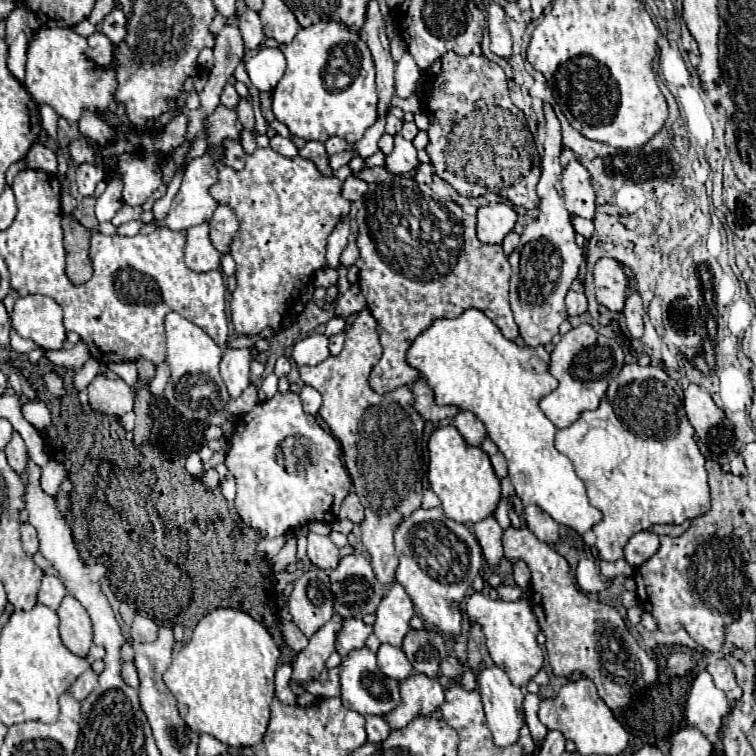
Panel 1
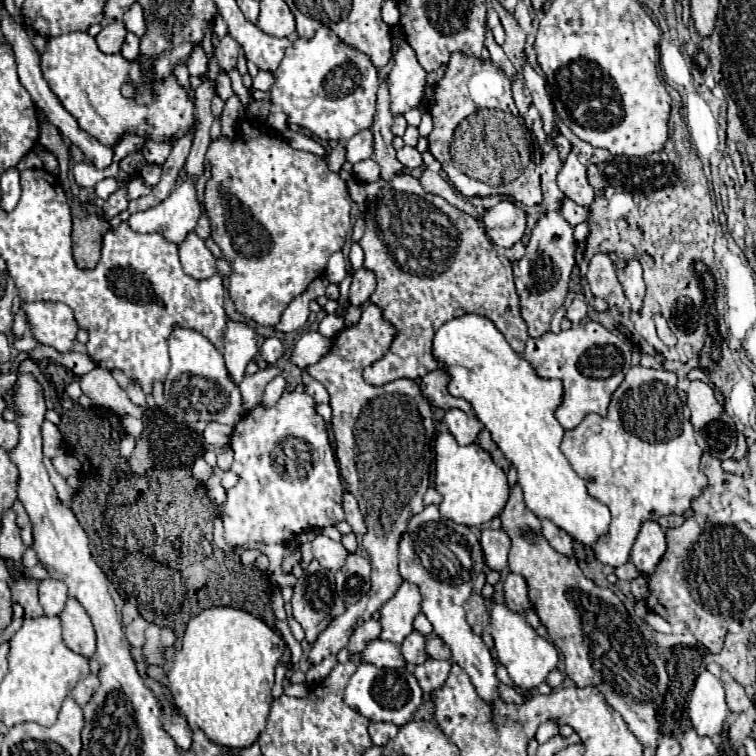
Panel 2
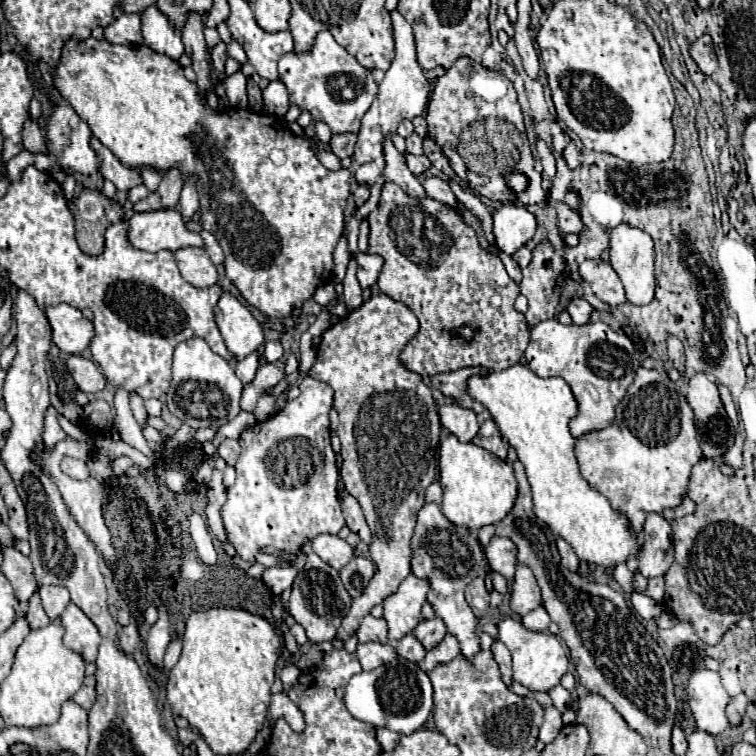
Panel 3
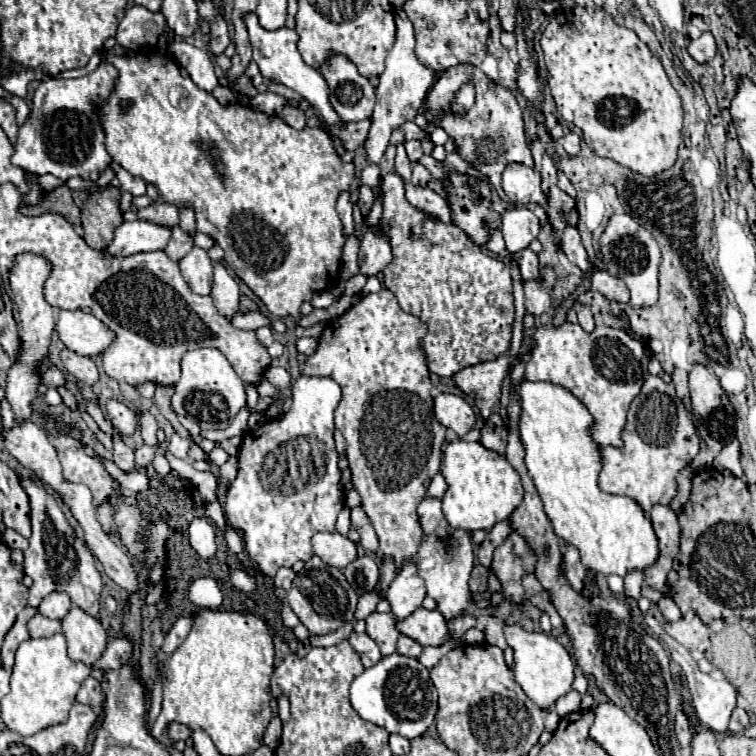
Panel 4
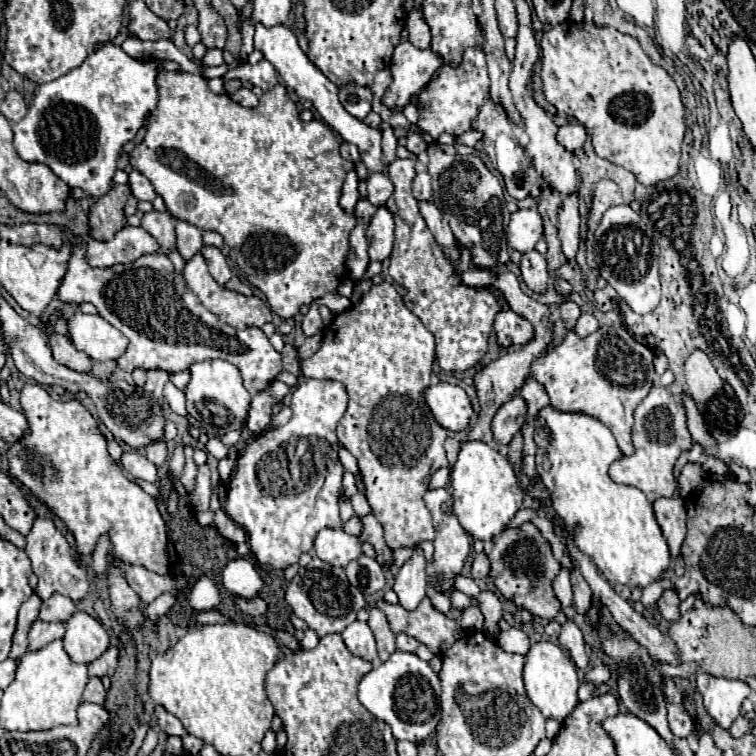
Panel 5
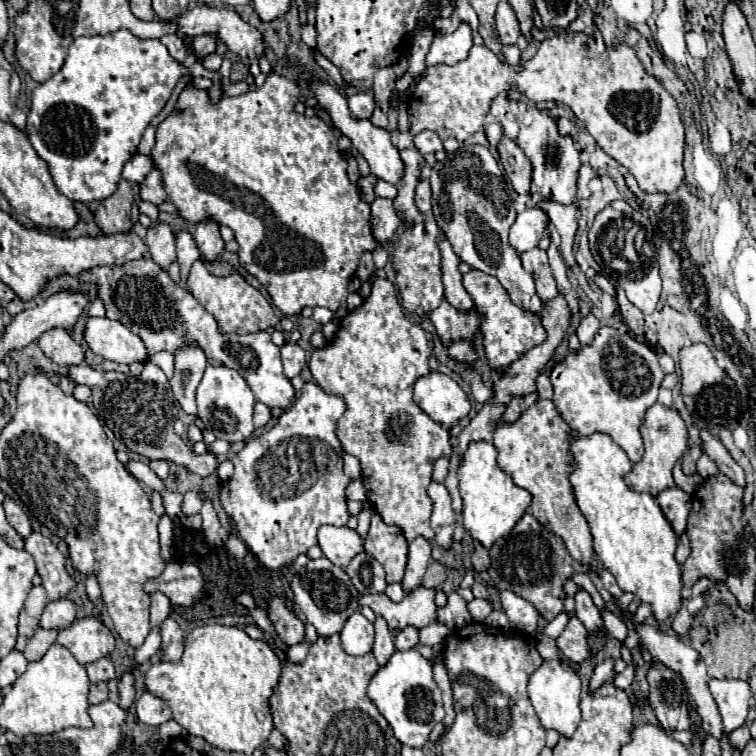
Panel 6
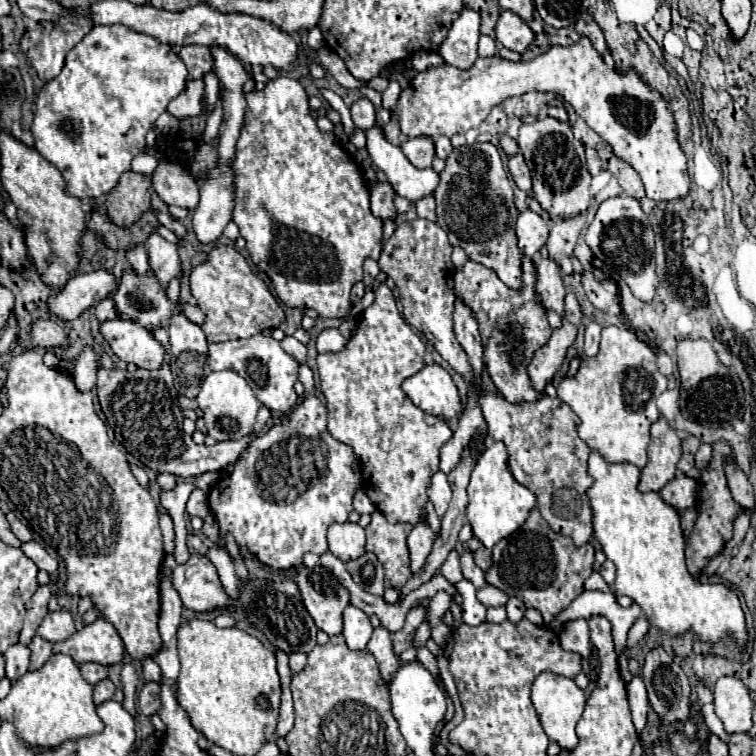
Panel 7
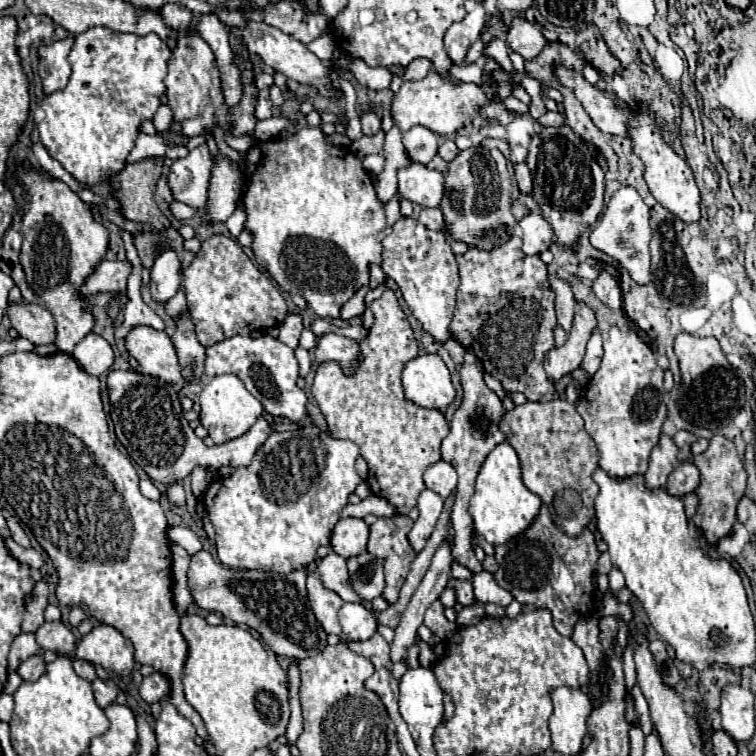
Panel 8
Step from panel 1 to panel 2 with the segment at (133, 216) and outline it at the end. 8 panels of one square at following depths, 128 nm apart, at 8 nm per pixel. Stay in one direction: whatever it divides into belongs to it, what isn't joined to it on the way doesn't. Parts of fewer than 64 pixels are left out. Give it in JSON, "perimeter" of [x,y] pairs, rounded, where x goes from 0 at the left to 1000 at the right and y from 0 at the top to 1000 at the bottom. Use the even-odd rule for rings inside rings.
{"perimeter":[[[299,45],[291,53],[291,58],[286,61],[283,69],[286,69],[286,77],[288,77],[291,90],[299,93],[299,95],[304,95],[312,87],[312,74],[317,69],[317,61],[315,61],[315,56],[310,56],[310,50],[304,45]],[[249,175],[243,183],[238,183],[230,193],[228,193],[228,201],[222,206],[222,212],[217,214],[214,220],[214,235],[212,241],[206,243],[206,249],[196,257],[196,259],[188,259],[183,265],[172,265],[172,272],[169,272],[169,280],[177,283],[177,280],[188,280],[188,278],[196,278],[201,272],[209,272],[214,265],[220,265],[230,249],[235,246],[235,230],[238,225],[243,222],[243,214],[246,214],[246,206],[251,201],[251,193],[254,193],[254,175]]]}

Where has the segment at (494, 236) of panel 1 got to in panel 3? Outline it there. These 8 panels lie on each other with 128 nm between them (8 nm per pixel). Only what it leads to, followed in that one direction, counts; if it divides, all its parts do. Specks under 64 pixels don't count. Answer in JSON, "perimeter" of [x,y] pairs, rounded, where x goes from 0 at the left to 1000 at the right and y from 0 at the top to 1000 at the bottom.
{"perimeter":[[[667,270],[653,280],[653,312],[664,333],[677,339],[709,310],[709,288],[693,272]]]}

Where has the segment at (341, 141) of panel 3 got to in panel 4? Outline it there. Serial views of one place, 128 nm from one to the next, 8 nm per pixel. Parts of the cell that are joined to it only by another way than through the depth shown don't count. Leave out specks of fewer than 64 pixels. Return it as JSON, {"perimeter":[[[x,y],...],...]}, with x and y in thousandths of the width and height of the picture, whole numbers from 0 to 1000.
{"perimeter":[[[484,156],[484,159],[479,159],[479,161],[463,161],[463,164],[460,164],[458,169],[452,169],[452,172],[437,169],[437,175],[455,188],[455,196],[458,196],[458,198],[471,198],[471,196],[476,196],[476,193],[481,190],[481,185],[484,185],[484,180],[487,180],[487,172],[489,172],[489,161],[492,161],[489,156]]]}

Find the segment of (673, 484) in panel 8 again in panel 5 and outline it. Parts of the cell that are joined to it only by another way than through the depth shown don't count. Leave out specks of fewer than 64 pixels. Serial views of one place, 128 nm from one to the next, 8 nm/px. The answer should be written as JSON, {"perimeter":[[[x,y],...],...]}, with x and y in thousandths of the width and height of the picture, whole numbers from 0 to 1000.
{"perimeter":[[[899,656],[889,659],[870,659],[865,664],[865,677],[870,685],[870,693],[878,704],[878,712],[886,722],[889,738],[899,733],[899,722],[907,709],[907,672],[905,661]]]}

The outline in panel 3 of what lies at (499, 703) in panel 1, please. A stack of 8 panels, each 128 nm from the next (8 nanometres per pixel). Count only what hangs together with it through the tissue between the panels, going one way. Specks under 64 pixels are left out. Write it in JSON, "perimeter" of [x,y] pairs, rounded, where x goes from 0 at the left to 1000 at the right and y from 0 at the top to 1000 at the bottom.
{"perimeter":[[[561,667],[553,677],[553,693],[545,709],[545,759],[569,770],[566,796],[574,802],[574,812],[587,820],[595,839],[608,847],[608,862],[624,870],[635,860],[630,841],[630,815],[614,791],[616,775],[638,757],[640,728],[630,709],[616,698],[601,696],[582,675],[579,667]]]}

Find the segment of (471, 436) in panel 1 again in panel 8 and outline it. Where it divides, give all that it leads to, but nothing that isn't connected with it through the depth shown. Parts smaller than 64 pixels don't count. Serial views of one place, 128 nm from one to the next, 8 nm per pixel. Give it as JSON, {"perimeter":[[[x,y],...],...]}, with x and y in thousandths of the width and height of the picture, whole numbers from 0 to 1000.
{"perimeter":[[[566,466],[537,479],[532,511],[537,526],[561,540],[587,542],[603,524],[590,481],[579,468]]]}

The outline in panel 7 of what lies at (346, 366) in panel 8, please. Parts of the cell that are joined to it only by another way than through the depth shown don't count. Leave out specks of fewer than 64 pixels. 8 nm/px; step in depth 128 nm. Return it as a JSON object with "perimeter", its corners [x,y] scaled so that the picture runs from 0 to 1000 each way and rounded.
{"perimeter":[[[431,434],[429,439],[423,439],[423,444],[418,450],[418,460],[423,468],[450,466],[458,460],[458,455],[460,455],[460,450],[444,434]]]}

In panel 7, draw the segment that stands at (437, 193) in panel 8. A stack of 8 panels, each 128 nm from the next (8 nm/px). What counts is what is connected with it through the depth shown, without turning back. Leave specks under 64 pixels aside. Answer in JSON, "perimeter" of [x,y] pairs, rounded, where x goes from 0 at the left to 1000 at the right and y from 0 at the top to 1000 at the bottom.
{"perimeter":[[[500,167],[484,172],[484,183],[492,217],[511,228],[513,241],[521,246],[521,254],[526,259],[550,267],[574,257],[582,235],[571,222],[553,225],[550,220],[545,220],[534,201],[508,183],[508,175]]]}

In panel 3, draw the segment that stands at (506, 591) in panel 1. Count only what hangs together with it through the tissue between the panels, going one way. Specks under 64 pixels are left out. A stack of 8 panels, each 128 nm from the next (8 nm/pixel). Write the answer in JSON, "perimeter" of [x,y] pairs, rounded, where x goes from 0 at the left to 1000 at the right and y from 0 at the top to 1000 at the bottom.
{"perimeter":[[[688,746],[683,751],[683,765],[677,770],[675,802],[688,815],[693,815],[701,807],[717,802],[717,788],[714,788],[714,778],[709,772],[709,765],[706,765],[704,754],[698,749],[693,749],[693,746]]]}

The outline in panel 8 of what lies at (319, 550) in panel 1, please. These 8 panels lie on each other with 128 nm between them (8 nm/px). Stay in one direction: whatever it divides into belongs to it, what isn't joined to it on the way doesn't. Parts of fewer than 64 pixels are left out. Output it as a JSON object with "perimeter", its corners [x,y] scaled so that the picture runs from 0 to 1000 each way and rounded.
{"perimeter":[[[450,685],[439,701],[439,725],[452,738],[476,735],[484,730],[487,693],[479,685]]]}

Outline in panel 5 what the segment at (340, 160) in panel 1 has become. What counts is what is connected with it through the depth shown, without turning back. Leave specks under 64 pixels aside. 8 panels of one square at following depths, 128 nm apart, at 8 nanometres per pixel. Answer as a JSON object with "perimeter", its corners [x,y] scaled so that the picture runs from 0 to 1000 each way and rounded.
{"perimeter":[[[534,40],[532,56],[521,66],[516,85],[519,111],[508,127],[508,138],[519,146],[521,140],[532,146],[548,124],[553,124],[574,95],[587,85],[587,77],[574,66],[553,66],[542,58],[540,42]]]}

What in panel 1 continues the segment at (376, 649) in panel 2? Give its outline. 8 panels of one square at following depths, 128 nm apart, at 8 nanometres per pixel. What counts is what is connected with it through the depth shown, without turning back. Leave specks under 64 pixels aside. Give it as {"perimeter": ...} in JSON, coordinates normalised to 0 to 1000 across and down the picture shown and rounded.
{"perimeter":[[[505,852],[497,862],[497,873],[500,873],[500,884],[521,899],[537,899],[545,892],[545,878],[540,876],[537,865],[532,862],[532,857],[521,857],[516,852]]]}

